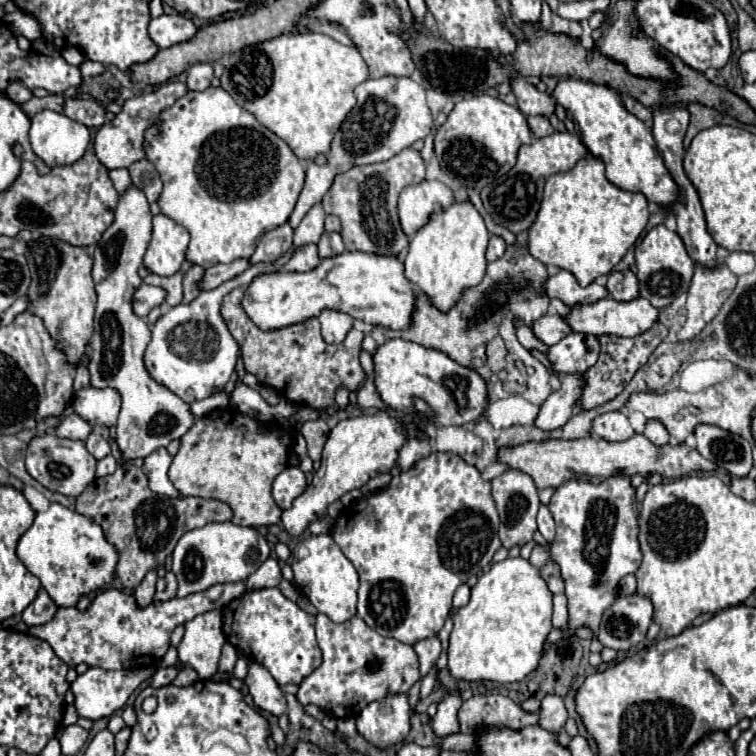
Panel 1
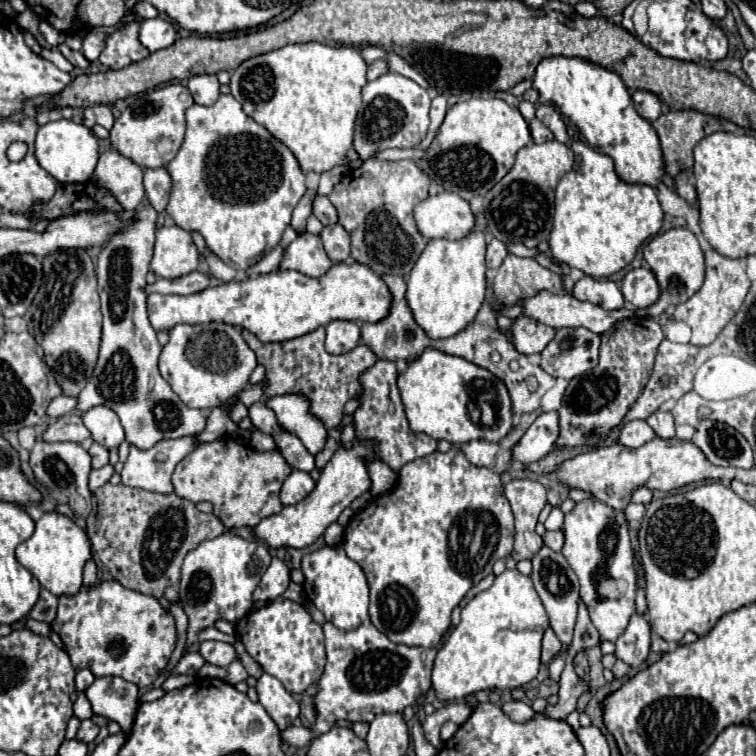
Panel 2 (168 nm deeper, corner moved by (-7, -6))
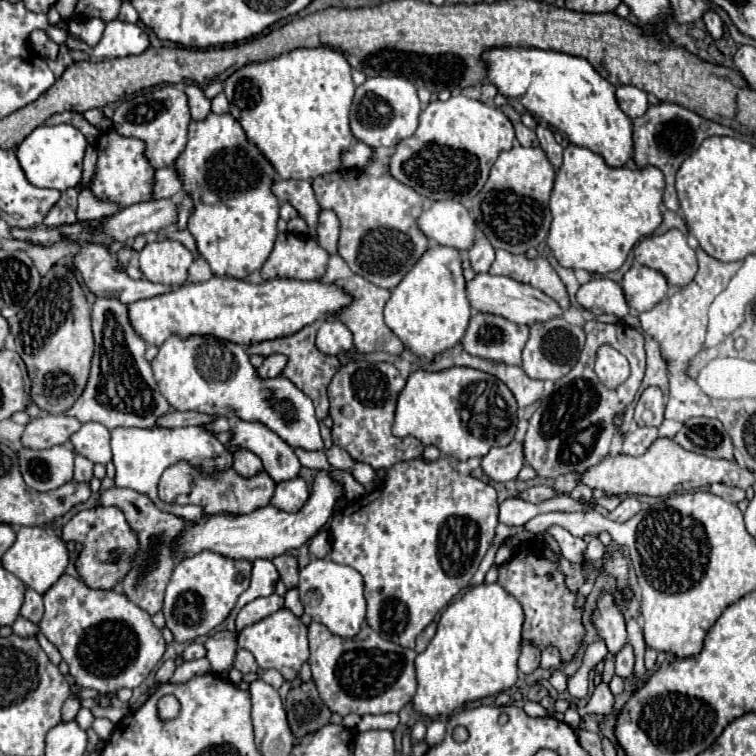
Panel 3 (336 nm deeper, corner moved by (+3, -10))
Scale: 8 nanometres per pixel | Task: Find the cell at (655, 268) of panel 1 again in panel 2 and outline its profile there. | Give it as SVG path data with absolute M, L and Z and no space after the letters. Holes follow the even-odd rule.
M672 228L664 234L654 236L644 246L644 260L658 280L660 298L652 306L638 310L638 318L658 318L668 306L676 306L690 300L704 282L704 254L700 250L696 236L688 228Z

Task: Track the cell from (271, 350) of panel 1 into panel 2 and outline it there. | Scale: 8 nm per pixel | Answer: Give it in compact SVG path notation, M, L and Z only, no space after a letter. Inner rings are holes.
M318 328L310 334L304 334L294 340L264 344L252 332L242 330L242 338L252 348L258 358L258 364L266 368L264 378L264 396L282 396L282 394L302 394L310 402L310 414L318 418L326 428L338 428L344 418L344 406L350 398L358 398L362 394L360 376L374 366L378 360L376 354L366 346L358 344L348 354L328 354L324 348L324 328Z

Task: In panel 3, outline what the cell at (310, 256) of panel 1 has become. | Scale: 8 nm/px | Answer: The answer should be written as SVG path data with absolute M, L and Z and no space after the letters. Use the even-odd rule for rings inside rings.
M280 232L274 250L262 266L262 278L296 278L320 280L326 272L330 254L310 236Z

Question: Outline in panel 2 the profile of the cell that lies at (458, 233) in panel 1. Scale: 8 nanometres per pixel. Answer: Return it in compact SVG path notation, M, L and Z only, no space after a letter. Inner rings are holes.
M472 228L468 236L454 242L430 240L426 244L416 266L408 274L406 300L416 322L430 338L450 338L476 318L488 288L484 256L486 236L478 228Z

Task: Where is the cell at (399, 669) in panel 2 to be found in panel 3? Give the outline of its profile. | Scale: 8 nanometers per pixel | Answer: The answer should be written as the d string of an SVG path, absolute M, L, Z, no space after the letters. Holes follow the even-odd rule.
M312 622L308 626L308 642L312 678L316 682L320 698L330 706L332 712L338 712L342 716L350 712L358 716L386 714L398 712L412 700L412 694L416 690L414 650L380 638L380 634L366 624L356 638L338 638L326 626Z

